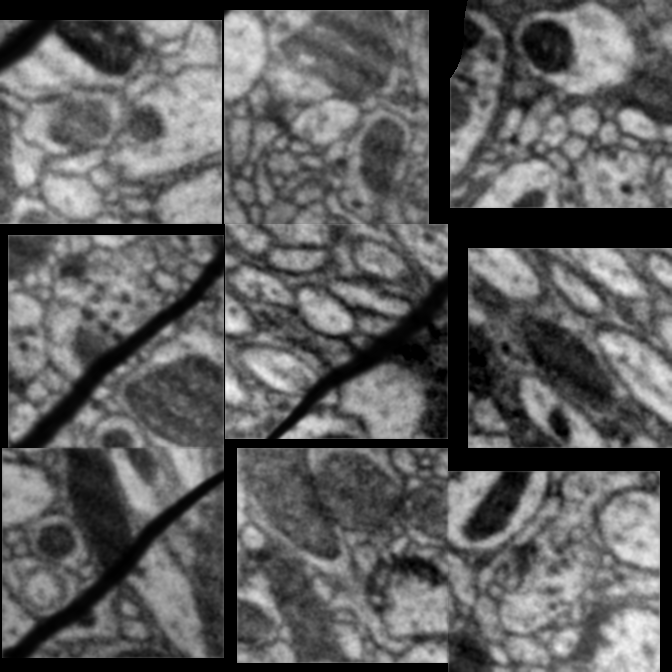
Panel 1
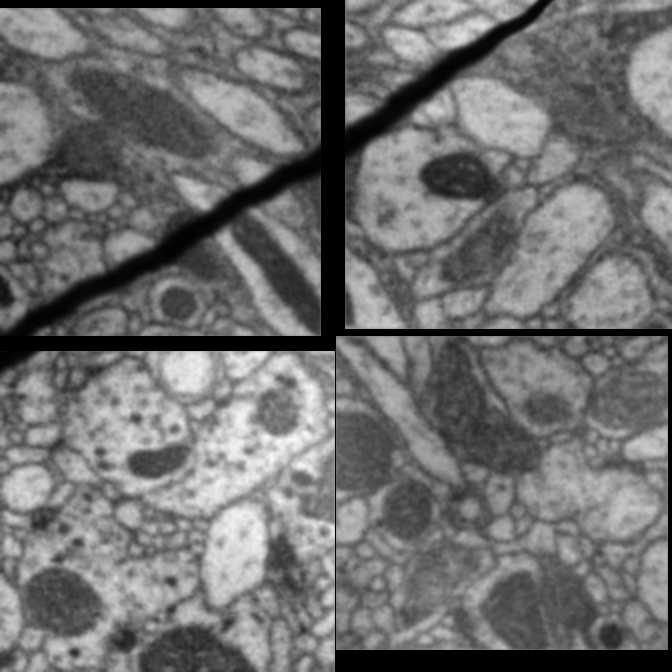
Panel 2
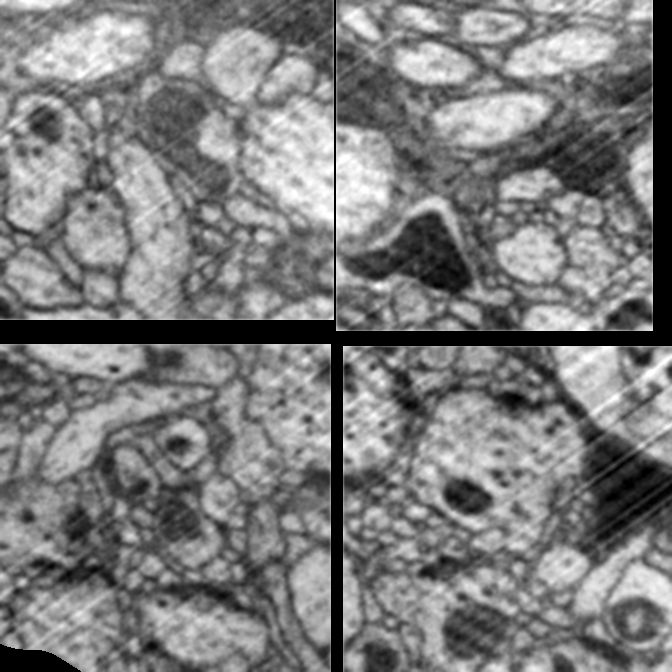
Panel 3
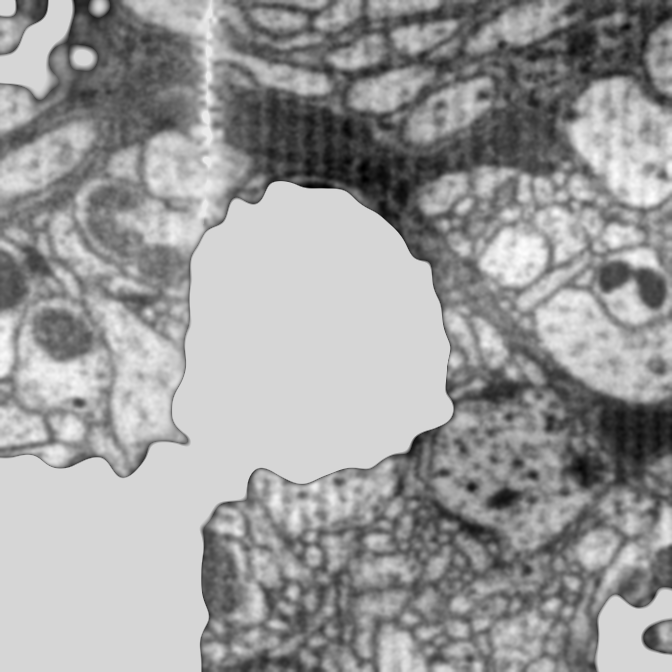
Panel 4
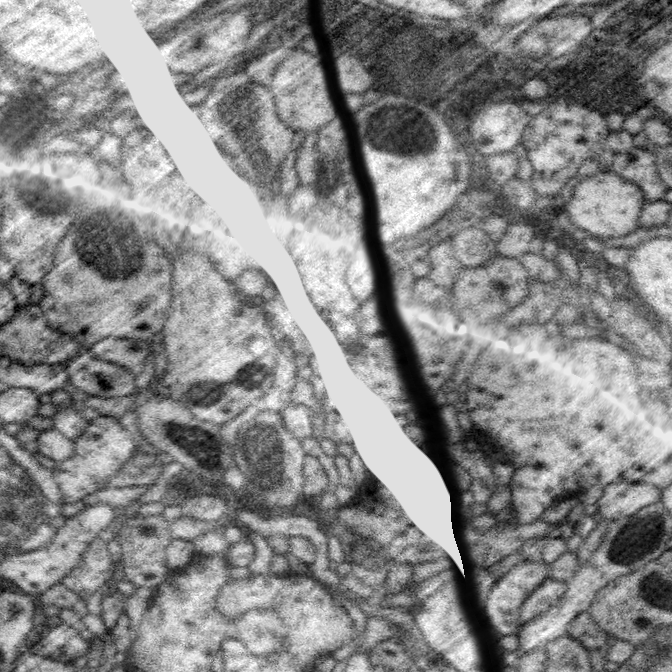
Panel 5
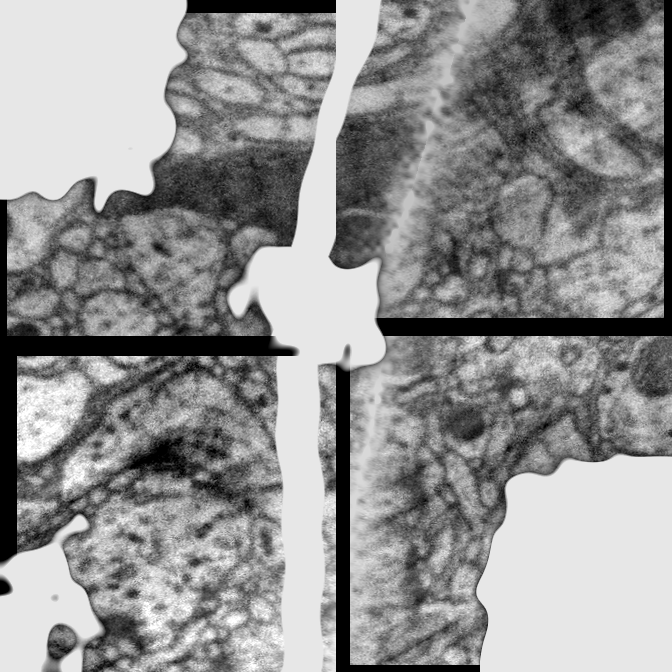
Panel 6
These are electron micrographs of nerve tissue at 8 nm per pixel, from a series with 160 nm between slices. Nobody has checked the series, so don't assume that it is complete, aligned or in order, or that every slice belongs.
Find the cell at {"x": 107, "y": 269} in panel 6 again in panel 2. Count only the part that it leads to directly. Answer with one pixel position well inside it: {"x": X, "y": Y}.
{"x": 75, "y": 272}

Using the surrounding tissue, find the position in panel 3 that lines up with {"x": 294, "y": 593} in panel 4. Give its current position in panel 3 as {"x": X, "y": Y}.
{"x": 243, "y": 530}

